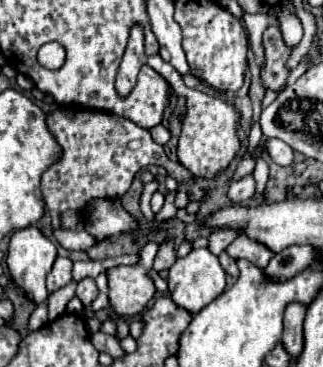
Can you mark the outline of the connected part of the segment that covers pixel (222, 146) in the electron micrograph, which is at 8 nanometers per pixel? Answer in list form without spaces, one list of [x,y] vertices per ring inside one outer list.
[[[159,54],[149,56],[147,62],[169,82],[175,95],[187,98],[187,118],[185,118],[183,132],[179,138],[179,148],[177,148],[179,162],[197,176],[203,176],[203,178],[215,176],[219,170],[229,166],[233,162],[235,154],[241,150],[241,140],[237,136],[241,114],[235,110],[233,104],[207,96],[199,90],[187,88],[182,75],[171,64],[165,64],[165,60],[161,60]]]

